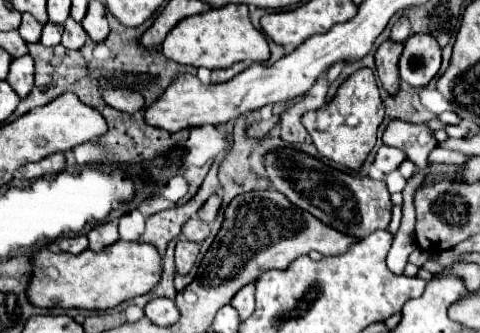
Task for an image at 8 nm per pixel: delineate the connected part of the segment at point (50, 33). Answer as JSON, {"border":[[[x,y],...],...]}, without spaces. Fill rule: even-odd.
{"border":[[[45,23],[43,25],[43,35],[41,35],[41,43],[47,47],[59,45],[61,43],[61,33],[63,33],[63,25],[55,25],[55,23]]]}

